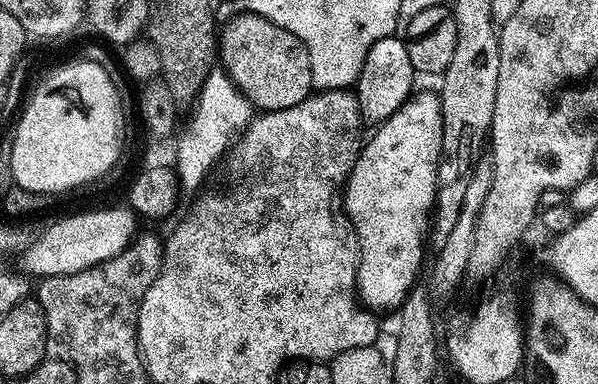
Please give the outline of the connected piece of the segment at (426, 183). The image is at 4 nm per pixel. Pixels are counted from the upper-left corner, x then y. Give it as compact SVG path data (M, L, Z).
M417 90L373 133L348 173L342 196L360 244L355 292L369 310L396 311L417 284L425 264L424 241L426 245L436 204L436 176L442 145L439 94L433 90Z

